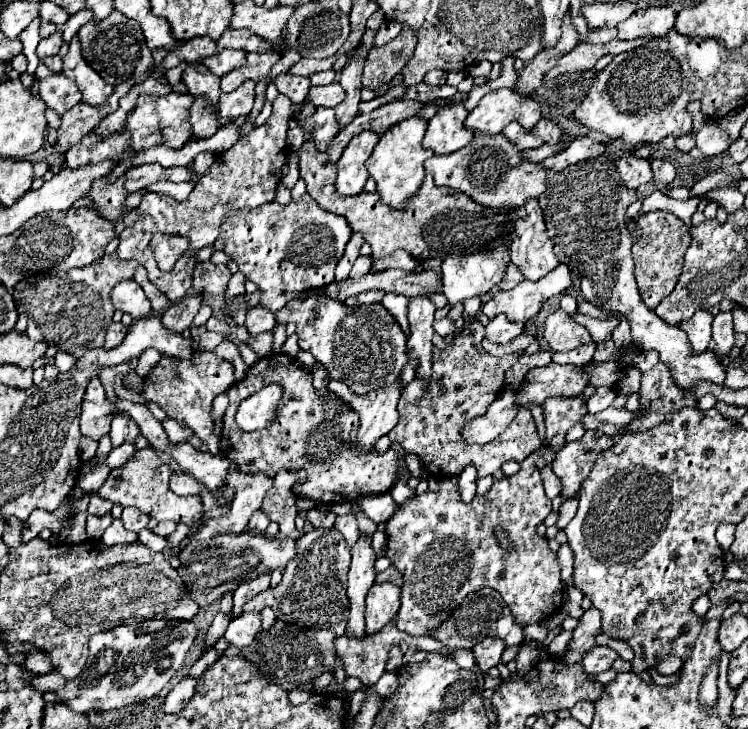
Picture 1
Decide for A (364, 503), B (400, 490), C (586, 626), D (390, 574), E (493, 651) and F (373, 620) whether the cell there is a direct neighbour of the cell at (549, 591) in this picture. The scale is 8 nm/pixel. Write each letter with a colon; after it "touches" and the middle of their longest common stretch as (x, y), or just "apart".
A: touches (393, 513)
B: touches (408, 500)
C: apart
D: touches (399, 572)
E: apart
F: touches (400, 603)

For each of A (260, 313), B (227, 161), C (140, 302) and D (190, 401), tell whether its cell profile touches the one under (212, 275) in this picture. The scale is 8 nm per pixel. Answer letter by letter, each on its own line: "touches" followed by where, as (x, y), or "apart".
A: apart
B: touches (194, 269)
C: apart
D: apart

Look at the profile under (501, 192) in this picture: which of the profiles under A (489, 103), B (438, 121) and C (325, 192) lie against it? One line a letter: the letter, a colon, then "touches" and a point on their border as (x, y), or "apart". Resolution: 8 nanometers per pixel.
A: touches (487, 133)
B: touches (458, 148)
C: touches (468, 197)

